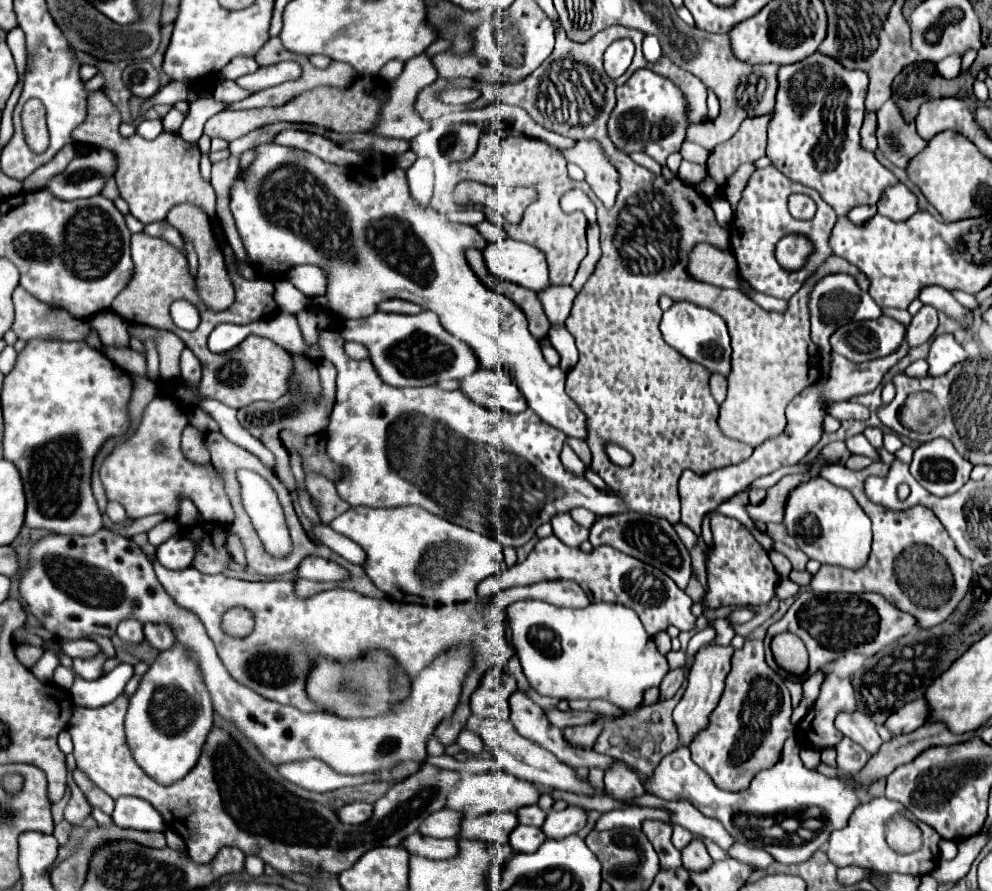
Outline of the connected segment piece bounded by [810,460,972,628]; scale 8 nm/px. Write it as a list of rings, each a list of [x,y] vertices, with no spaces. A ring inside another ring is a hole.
[[[874,460],[864,470],[850,470],[846,466],[836,466],[836,464],[828,464],[820,470],[822,478],[830,480],[836,486],[848,488],[854,494],[854,498],[858,500],[858,504],[864,508],[868,518],[872,520],[872,552],[868,556],[868,562],[858,570],[822,564],[810,586],[814,592],[820,592],[820,594],[880,592],[884,598],[892,600],[892,604],[896,604],[896,608],[900,608],[902,612],[916,616],[918,628],[932,628],[936,624],[944,622],[954,612],[958,602],[964,598],[964,594],[970,586],[970,578],[972,578],[970,560],[958,554],[958,550],[954,548],[954,542],[948,538],[944,526],[934,516],[934,512],[928,510],[926,506],[912,506],[912,508],[900,512],[900,510],[890,510],[886,506],[880,506],[880,504],[874,504],[868,500],[868,496],[864,494],[864,488],[862,488],[864,480],[870,475],[887,475],[888,470],[890,470],[890,466],[880,460]]]

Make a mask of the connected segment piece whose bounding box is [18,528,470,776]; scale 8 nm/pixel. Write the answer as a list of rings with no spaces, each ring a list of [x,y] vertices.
[[[106,528],[90,536],[52,532],[34,542],[28,552],[28,568],[20,574],[18,592],[26,612],[62,642],[94,636],[112,638],[118,624],[128,618],[140,620],[142,624],[168,624],[176,642],[184,646],[186,656],[198,664],[214,712],[232,722],[272,766],[318,758],[334,772],[366,776],[392,770],[402,762],[424,764],[428,756],[426,744],[434,728],[454,712],[462,680],[470,668],[468,648],[440,656],[440,660],[434,660],[416,676],[406,700],[374,718],[352,720],[332,712],[300,712],[298,708],[276,704],[228,676],[200,618],[168,596],[156,580],[152,562],[134,540]]]

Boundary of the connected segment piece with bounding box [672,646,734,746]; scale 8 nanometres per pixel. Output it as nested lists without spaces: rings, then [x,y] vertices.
[[[704,646],[696,654],[694,664],[692,664],[690,674],[688,674],[690,684],[686,686],[686,692],[684,692],[682,700],[678,702],[678,706],[672,712],[676,730],[678,730],[678,740],[680,740],[678,744],[680,746],[690,746],[690,742],[698,736],[698,732],[702,732],[708,726],[710,714],[716,708],[716,704],[720,700],[720,694],[724,690],[724,678],[730,672],[732,652],[734,650],[730,646],[726,646],[726,648],[722,648],[722,646]]]

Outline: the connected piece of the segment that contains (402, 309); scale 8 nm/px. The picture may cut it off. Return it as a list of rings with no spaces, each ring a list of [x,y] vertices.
[[[386,300],[386,302],[380,302],[378,304],[378,310],[384,310],[384,312],[400,312],[400,314],[416,314],[420,312],[422,308],[412,304],[412,302],[406,302],[406,300]]]

